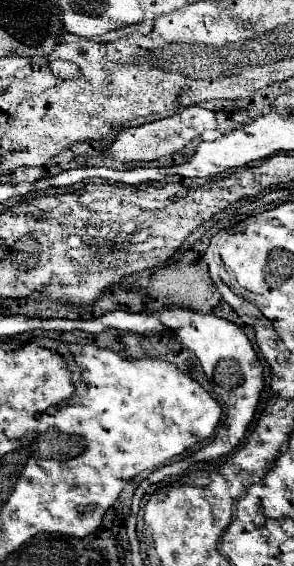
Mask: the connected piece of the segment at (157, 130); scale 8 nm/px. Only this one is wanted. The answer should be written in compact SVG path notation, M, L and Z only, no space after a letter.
M185 108L181 114L151 122L151 124L143 124L137 128L127 128L121 130L115 140L103 150L103 156L109 156L117 162L153 162L165 156L171 156L175 152L181 152L183 146L187 146L191 140L199 138L205 130L215 130L217 128L217 118L215 112L205 110L205 108Z

